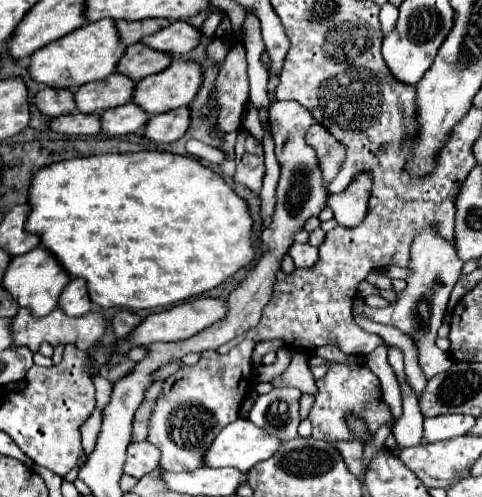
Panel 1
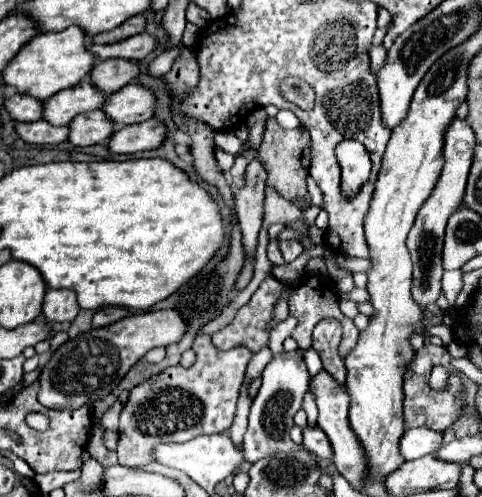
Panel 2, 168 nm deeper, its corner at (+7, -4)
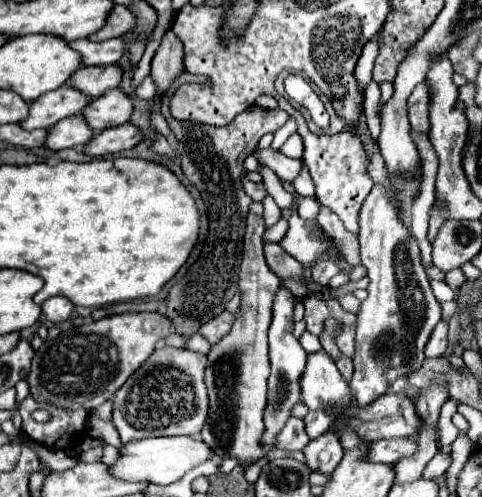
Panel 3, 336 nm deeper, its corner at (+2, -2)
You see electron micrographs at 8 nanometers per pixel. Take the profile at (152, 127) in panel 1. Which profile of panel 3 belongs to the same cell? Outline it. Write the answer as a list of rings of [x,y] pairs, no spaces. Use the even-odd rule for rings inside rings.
[[[115,126],[109,130],[101,130],[99,134],[93,136],[93,140],[87,142],[87,146],[83,146],[83,154],[87,156],[107,156],[107,154],[115,154],[121,150],[129,150],[133,146],[137,146],[141,140],[141,134],[135,126]]]

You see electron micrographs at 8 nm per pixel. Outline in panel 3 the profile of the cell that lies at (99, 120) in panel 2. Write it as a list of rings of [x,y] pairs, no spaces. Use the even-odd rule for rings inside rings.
[[[77,114],[77,116],[59,120],[55,126],[47,130],[45,148],[53,152],[65,150],[65,148],[81,148],[91,138],[93,138],[93,132],[89,130],[89,126],[85,126],[85,120],[81,118],[81,114]]]

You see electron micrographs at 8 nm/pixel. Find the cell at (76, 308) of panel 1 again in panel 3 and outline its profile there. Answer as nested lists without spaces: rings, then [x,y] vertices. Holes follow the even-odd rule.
[[[53,296],[49,300],[43,302],[43,316],[53,322],[53,324],[63,324],[71,318],[71,312],[73,312],[73,304],[67,300],[67,298],[61,298],[61,296]]]

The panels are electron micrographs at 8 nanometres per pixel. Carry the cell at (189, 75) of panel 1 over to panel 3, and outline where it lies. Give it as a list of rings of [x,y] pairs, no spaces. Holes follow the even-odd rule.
[[[109,90],[105,94],[101,94],[99,98],[91,100],[83,110],[83,118],[87,122],[87,126],[97,134],[105,128],[111,126],[121,126],[125,122],[129,122],[133,112],[133,104],[131,98],[127,94],[123,94],[123,90]]]

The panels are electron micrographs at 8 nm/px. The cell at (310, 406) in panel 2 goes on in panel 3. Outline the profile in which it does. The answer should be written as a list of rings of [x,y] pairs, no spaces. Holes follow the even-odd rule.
[[[325,432],[307,444],[303,448],[303,454],[305,454],[305,464],[313,472],[333,474],[333,470],[337,468],[337,464],[341,462],[341,458],[345,454],[345,450],[337,436]]]

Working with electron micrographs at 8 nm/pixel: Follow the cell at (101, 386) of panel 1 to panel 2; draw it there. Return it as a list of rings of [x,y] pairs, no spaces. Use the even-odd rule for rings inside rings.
[[[96,424],[96,426],[92,428],[92,432],[90,432],[90,440],[88,440],[86,450],[88,450],[90,456],[96,458],[104,468],[118,464],[116,452],[112,452],[112,450],[108,450],[108,448],[104,446],[104,430],[102,430],[98,424]]]

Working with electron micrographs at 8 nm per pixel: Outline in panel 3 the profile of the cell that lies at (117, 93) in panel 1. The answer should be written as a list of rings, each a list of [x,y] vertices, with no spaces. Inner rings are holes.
[[[69,84],[51,90],[49,94],[43,94],[41,98],[29,102],[29,114],[21,122],[23,130],[37,130],[37,128],[49,128],[53,122],[59,122],[61,118],[75,116],[85,108],[89,98],[81,94],[79,90],[73,90]]]

